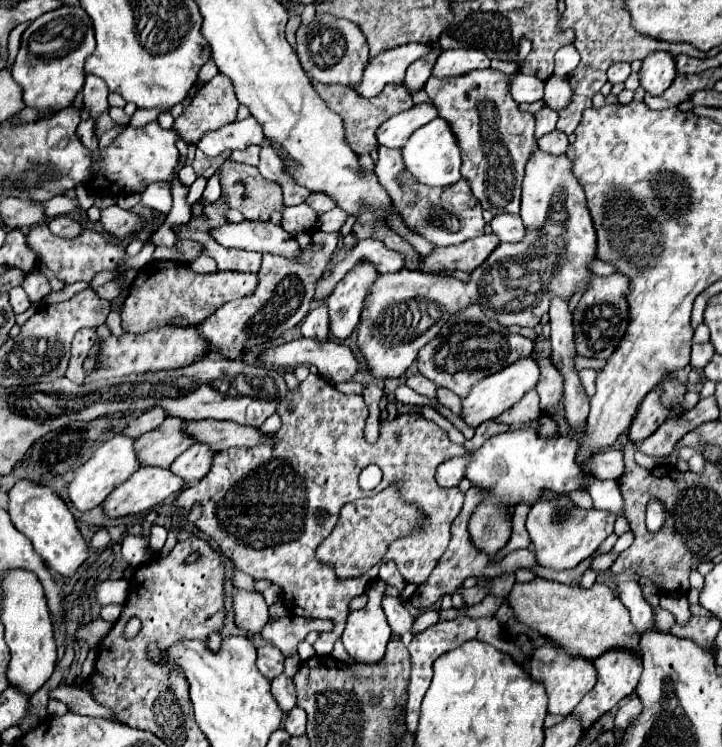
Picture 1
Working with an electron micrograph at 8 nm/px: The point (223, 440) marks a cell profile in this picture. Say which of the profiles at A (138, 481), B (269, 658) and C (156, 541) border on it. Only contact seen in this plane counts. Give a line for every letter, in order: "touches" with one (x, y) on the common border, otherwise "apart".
A: apart
B: apart
C: apart

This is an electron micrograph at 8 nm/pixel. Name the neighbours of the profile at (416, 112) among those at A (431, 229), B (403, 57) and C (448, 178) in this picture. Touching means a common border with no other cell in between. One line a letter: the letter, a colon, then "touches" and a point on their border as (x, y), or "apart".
A: touches (390, 146)
B: apart
C: touches (416, 130)

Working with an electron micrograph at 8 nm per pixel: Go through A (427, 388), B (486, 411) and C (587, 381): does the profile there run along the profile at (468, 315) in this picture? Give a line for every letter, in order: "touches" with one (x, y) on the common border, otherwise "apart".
A: touches (429, 379)
B: touches (495, 372)
C: apart

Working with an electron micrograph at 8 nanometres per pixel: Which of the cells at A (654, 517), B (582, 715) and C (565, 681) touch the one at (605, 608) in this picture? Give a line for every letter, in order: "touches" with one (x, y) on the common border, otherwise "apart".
A: apart
B: touches (618, 649)
C: touches (569, 654)

